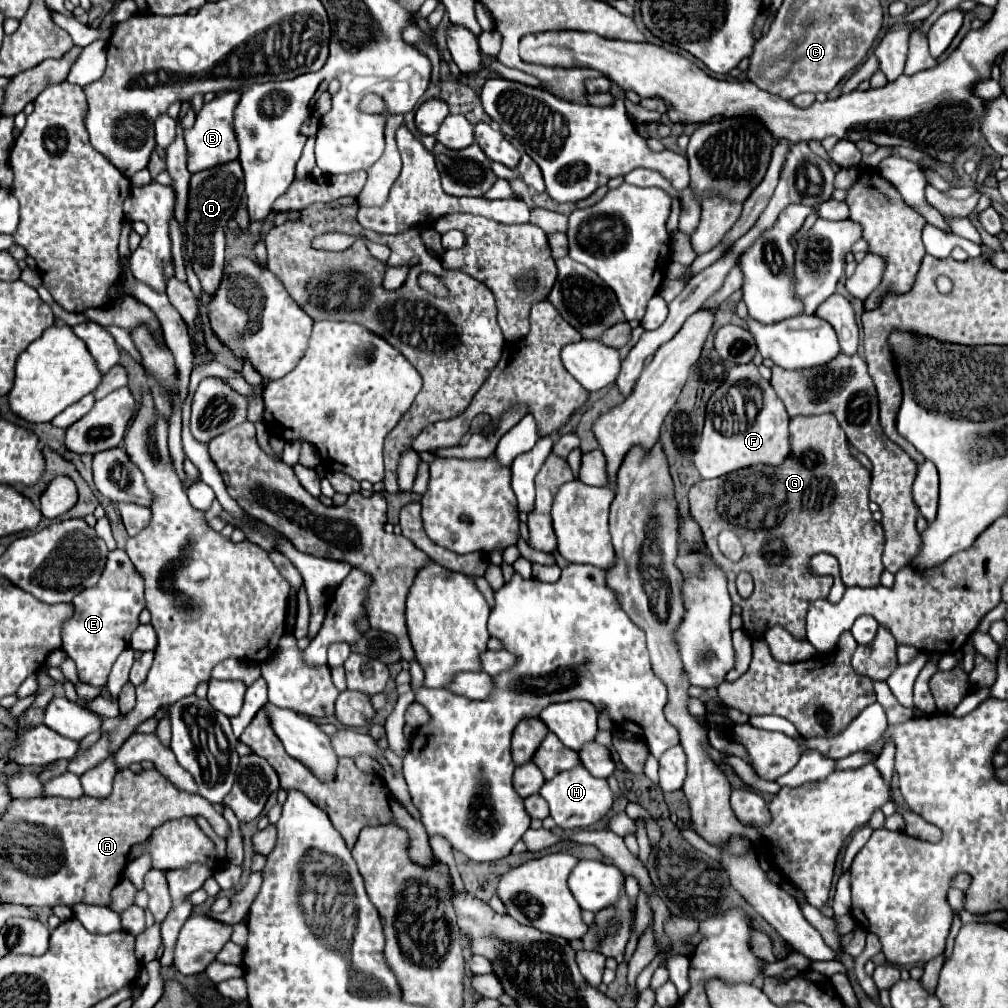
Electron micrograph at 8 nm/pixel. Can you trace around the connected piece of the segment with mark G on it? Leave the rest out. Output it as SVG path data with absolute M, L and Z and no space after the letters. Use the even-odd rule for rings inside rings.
M820 414L820 416L796 416L790 420L790 454L788 458L784 460L782 466L766 466L766 472L756 472L754 468L746 468L742 472L732 472L732 474L726 474L726 476L720 476L720 478L714 478L714 480L700 480L696 482L692 488L690 488L690 514L694 516L694 520L700 524L702 528L702 534L706 538L706 546L710 548L712 552L712 558L722 566L722 570L726 572L728 576L728 592L730 592L730 598L734 604L738 604L742 608L742 620L744 620L744 632L754 638L758 634L764 634L768 628L776 626L776 624L782 624L792 636L796 638L804 638L806 634L806 610L810 606L812 600L818 600L818 598L826 598L832 584L834 584L834 578L832 576L814 576L808 572L808 560L812 558L812 554L816 552L828 552L832 556L838 558L838 564L840 564L840 578L844 582L844 586L860 586L860 588L874 588L874 586L880 586L880 574L884 572L884 566L882 566L882 550L884 550L884 530L878 522L872 520L872 512L868 510L868 488L870 488L870 474L868 470L850 454L850 448L848 448L848 440L846 440L846 434L842 432L838 420L832 416L832 414ZM722 530L732 530L738 534L738 538L742 540L746 552L744 556L740 558L740 562L728 562L728 558L724 558L724 554L718 550L718 534ZM738 572L750 572L750 576L754 578L754 592L748 600L740 598L738 592L736 592L736 574Z

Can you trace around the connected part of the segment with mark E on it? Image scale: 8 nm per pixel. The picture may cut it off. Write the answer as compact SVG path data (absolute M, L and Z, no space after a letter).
M112 550L108 554L108 560L106 560L106 566L104 566L100 582L94 588L86 588L78 596L74 596L72 606L74 606L74 614L62 626L62 648L76 662L78 680L80 682L90 684L90 686L104 686L106 678L110 674L112 664L116 662L116 658L120 656L120 652L124 648L128 648L130 634L140 624L138 616L146 608L146 604L144 604L144 580L136 572L136 568L132 566L132 562L128 560L128 556L126 556L124 550Z

